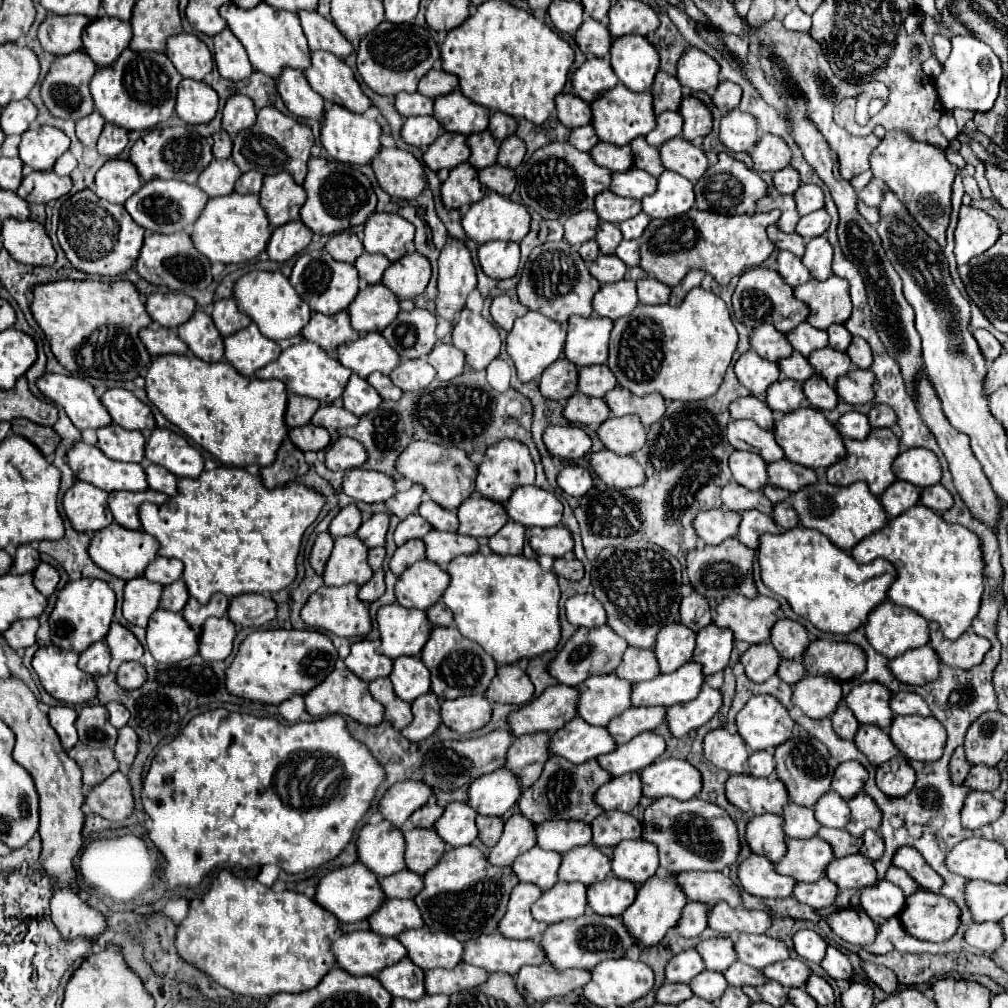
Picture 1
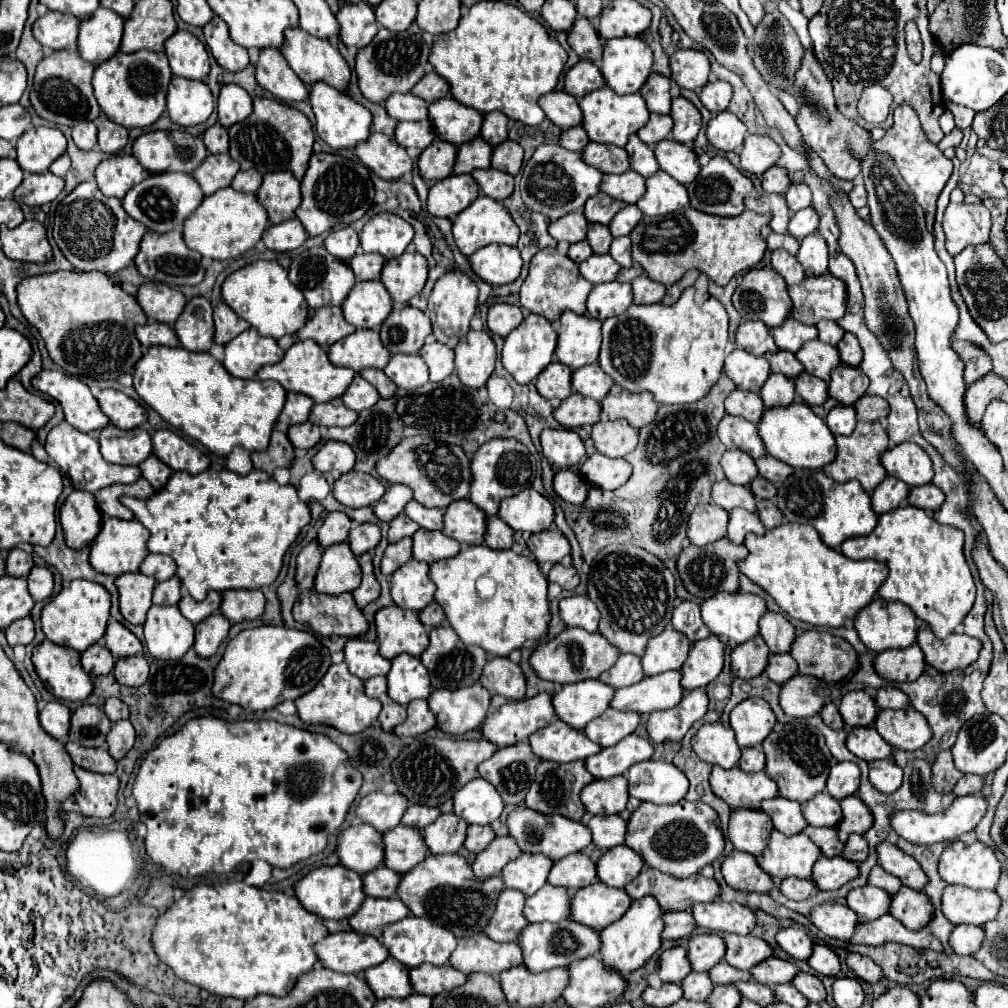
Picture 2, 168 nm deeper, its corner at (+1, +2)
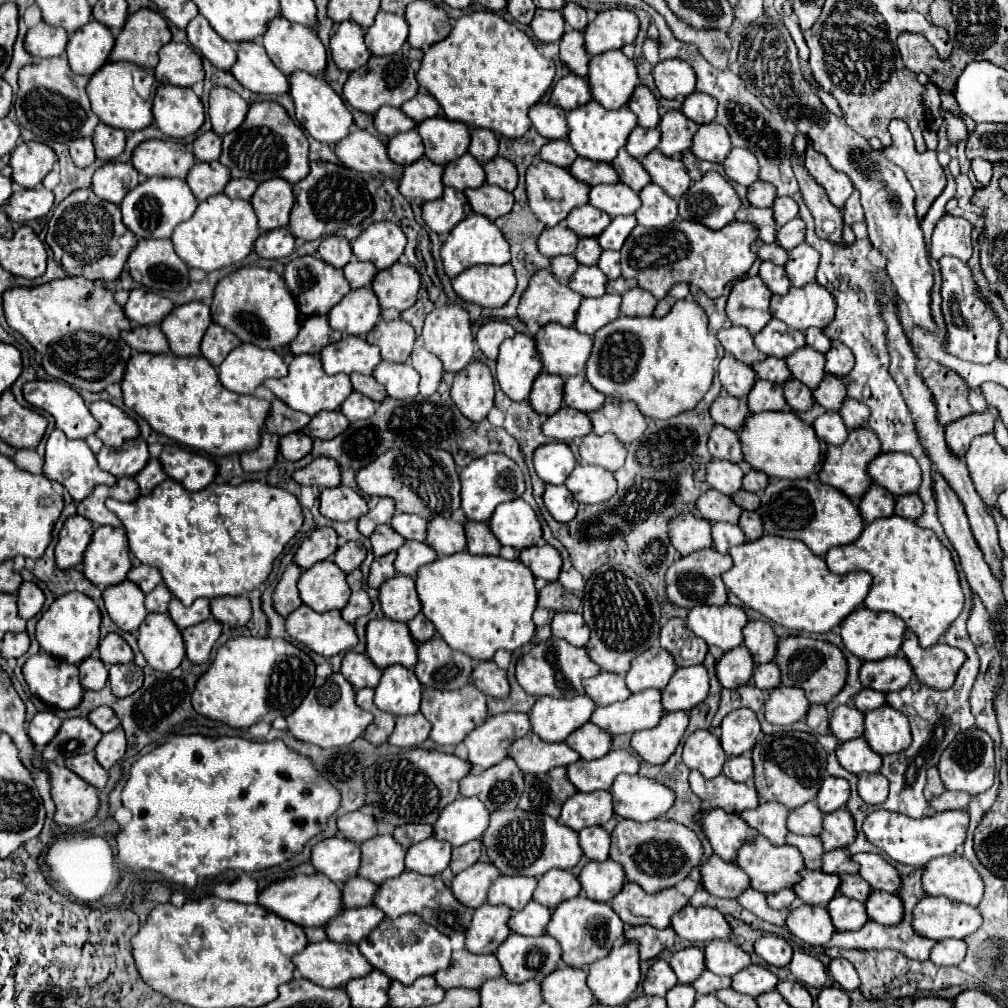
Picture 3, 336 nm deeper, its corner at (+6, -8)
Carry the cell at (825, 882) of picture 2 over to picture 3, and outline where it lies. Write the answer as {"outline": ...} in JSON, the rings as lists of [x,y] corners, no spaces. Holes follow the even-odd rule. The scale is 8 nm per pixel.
{"outline":[[[804,868],[800,870],[800,882],[796,882],[792,890],[804,904],[826,906],[836,896],[838,886],[840,886],[840,878],[836,874],[822,874],[820,870],[812,872]]]}

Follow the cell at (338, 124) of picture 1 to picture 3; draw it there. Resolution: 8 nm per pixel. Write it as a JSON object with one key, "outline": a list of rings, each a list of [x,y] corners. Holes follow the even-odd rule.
{"outline":[[[296,70],[296,74],[292,74],[292,78],[288,78],[288,82],[290,82],[290,96],[292,96],[294,108],[296,108],[296,120],[312,138],[334,146],[340,138],[348,136],[350,126],[354,124],[354,118],[352,118],[350,110],[346,108],[346,104],[342,102],[342,98],[334,92],[334,88],[326,80],[304,74],[302,70]]]}

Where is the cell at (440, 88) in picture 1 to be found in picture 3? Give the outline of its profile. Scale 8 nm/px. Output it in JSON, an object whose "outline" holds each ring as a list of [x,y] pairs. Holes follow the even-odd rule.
{"outline":[[[418,92],[412,100],[408,100],[402,106],[402,112],[412,118],[416,124],[420,124],[424,118],[432,118],[436,116],[440,110],[440,104],[436,102],[436,98],[432,98],[428,92]]]}

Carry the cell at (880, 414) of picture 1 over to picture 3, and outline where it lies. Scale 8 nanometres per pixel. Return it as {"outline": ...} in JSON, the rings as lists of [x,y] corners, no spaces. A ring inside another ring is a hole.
{"outline":[[[846,398],[844,404],[842,404],[840,416],[842,416],[846,428],[852,430],[852,428],[866,426],[866,422],[868,422],[868,418],[870,418],[870,410],[868,410],[868,406],[864,406],[862,402],[856,402],[856,400]]]}

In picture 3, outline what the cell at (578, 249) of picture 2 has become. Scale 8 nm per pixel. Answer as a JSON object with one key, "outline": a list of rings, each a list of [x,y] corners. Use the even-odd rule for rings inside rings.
{"outline":[[[558,256],[552,260],[550,272],[558,282],[566,282],[576,272],[576,268],[578,268],[578,262],[574,256]]]}

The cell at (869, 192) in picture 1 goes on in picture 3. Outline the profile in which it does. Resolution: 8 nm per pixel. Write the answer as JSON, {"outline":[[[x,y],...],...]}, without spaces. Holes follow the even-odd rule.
{"outline":[[[854,190],[852,196],[848,198],[848,226],[862,222],[864,220],[864,208],[860,204],[860,194]]]}

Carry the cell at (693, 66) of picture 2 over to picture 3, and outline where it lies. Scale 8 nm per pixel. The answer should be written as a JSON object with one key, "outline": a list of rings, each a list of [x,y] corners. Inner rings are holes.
{"outline":[[[662,60],[652,70],[656,88],[662,98],[686,98],[694,92],[696,74],[684,60]]]}

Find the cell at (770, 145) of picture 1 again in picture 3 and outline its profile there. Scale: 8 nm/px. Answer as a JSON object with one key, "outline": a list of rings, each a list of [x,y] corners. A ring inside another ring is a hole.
{"outline":[[[732,148],[722,166],[726,170],[726,176],[736,184],[750,186],[758,180],[758,160],[750,150]]]}

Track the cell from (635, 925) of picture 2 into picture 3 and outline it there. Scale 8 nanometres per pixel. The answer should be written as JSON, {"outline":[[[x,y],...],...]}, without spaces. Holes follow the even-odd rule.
{"outline":[[[634,942],[614,946],[610,954],[588,968],[588,988],[604,1006],[624,1004],[640,980],[640,960]]]}

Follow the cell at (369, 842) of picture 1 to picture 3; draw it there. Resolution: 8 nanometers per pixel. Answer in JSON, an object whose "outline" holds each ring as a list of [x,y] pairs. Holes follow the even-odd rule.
{"outline":[[[326,838],[312,846],[310,862],[316,872],[324,872],[324,876],[342,886],[348,878],[358,874],[360,848],[356,842],[350,842],[346,838]]]}

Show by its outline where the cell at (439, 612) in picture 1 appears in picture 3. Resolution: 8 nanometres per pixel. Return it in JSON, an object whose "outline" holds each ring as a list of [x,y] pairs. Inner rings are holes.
{"outline":[[[422,612],[416,614],[416,618],[412,618],[408,622],[408,628],[410,628],[410,632],[412,632],[412,636],[414,636],[416,642],[426,642],[426,640],[434,638],[434,634],[436,634],[434,624]]]}

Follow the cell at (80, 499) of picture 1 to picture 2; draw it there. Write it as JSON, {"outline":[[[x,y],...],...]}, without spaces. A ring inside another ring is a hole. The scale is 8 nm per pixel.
{"outline":[[[81,490],[71,492],[61,504],[59,520],[65,532],[65,542],[69,542],[71,548],[91,544],[101,530],[101,512],[93,500],[93,494]]]}

